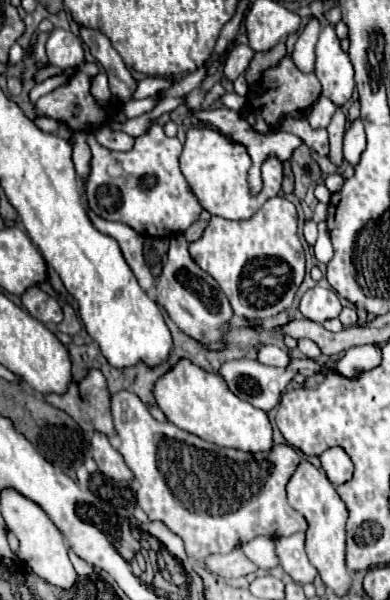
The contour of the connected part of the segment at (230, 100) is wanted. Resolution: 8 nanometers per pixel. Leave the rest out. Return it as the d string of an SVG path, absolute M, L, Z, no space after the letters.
M235 92L225 93L221 98L220 101L226 105L229 109L243 112L245 103L247 102L247 97L239 96Z

